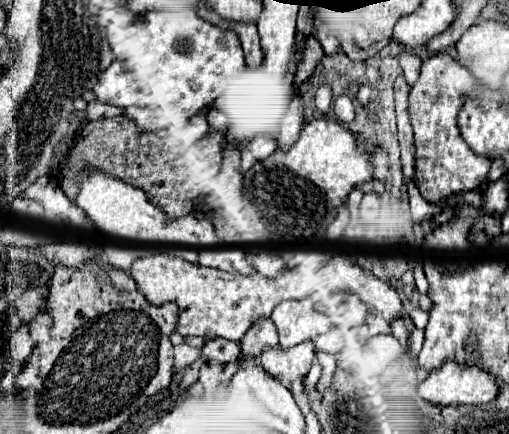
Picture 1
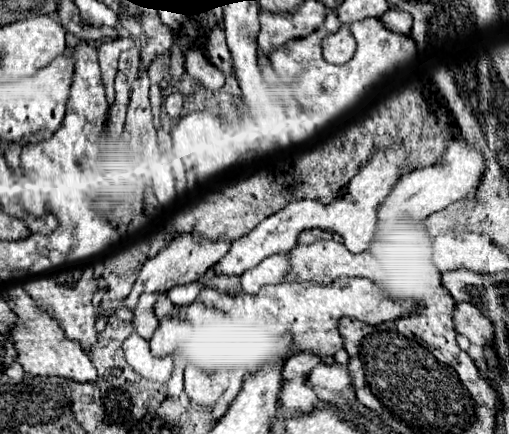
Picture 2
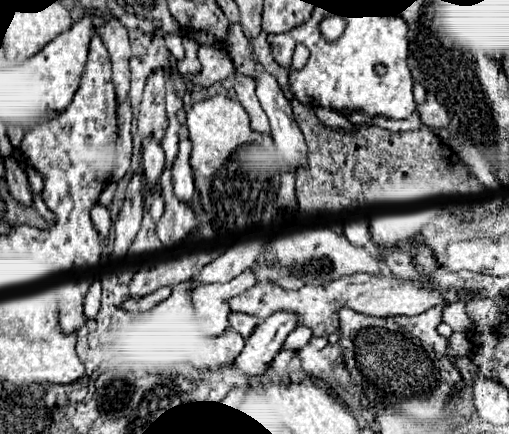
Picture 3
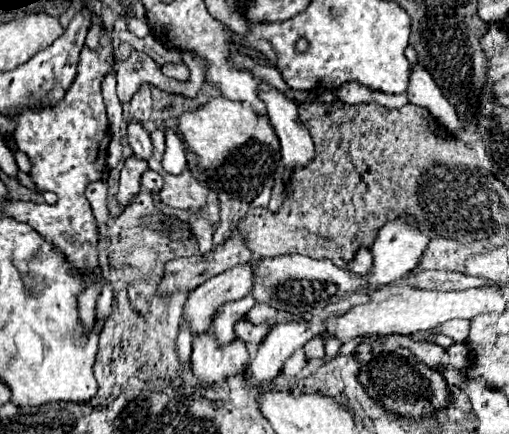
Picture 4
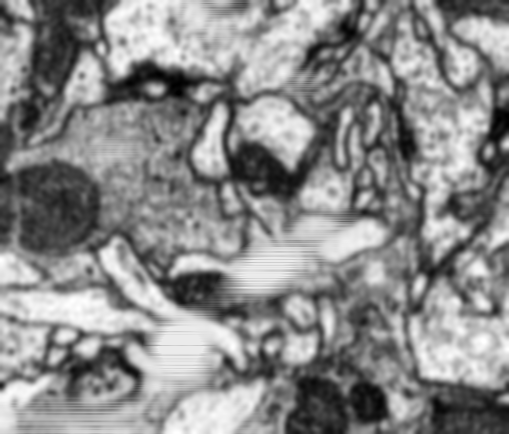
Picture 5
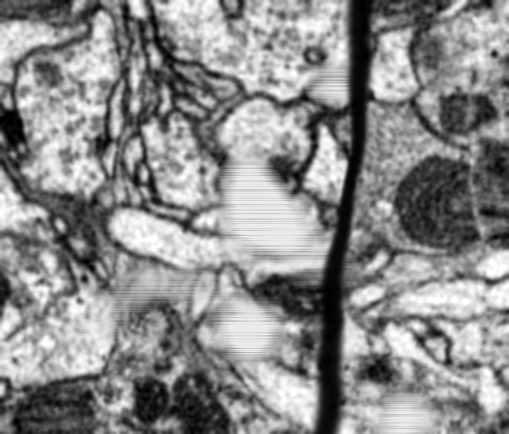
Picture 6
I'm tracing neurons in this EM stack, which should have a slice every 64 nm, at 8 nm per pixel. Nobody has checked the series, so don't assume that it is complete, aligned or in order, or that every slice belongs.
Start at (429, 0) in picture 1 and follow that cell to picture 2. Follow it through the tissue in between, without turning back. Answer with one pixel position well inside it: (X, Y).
(93, 12)

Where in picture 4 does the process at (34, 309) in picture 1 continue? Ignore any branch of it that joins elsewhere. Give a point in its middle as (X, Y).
(460, 328)

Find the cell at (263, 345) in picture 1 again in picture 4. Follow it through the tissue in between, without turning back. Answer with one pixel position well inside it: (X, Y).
(251, 335)

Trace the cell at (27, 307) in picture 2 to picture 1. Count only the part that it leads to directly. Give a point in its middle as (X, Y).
(450, 385)

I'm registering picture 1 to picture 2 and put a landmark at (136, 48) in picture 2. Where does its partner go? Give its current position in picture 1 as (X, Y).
(384, 57)

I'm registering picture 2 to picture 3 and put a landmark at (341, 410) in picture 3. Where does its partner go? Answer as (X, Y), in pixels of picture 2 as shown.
(361, 426)

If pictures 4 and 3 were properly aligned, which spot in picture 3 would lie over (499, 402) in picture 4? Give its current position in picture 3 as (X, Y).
(500, 383)

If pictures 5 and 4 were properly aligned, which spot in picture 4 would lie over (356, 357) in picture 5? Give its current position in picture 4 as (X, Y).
(154, 358)

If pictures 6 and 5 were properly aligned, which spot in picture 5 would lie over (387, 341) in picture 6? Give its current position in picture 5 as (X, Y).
(99, 349)

